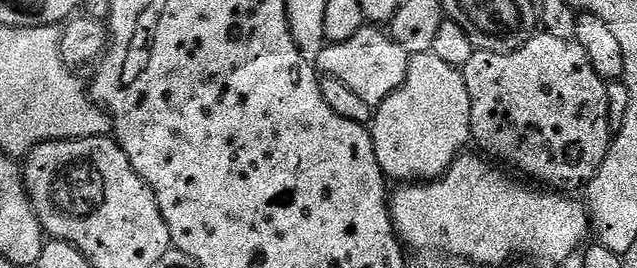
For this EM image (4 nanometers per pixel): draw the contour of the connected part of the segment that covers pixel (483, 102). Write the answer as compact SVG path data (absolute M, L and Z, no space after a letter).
M537 32L526 44L522 44L522 48L511 50L509 54L495 54L489 50L476 49L474 56L470 56L470 60L462 67L462 73L470 96L472 142L480 145L485 150L481 151L489 159L495 160L505 167L513 166L514 169L521 170L522 173L529 174L530 177L537 178L540 182L545 182L545 184L540 184L548 188L568 188L564 186L580 185L583 187L591 182L593 176L598 172L602 160L606 160L608 147L611 146L614 137L614 127L610 120L610 108L608 107L608 82L600 78L598 72L594 72L594 64L590 64L590 56L586 56L586 48L582 48L582 44L578 44L570 38L550 36L547 32Z

